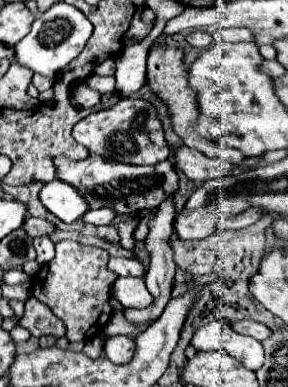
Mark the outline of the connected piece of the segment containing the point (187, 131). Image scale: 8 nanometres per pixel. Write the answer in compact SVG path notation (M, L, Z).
M151 47L149 57L147 57L147 81L153 89L153 93L157 93L163 103L169 107L171 111L171 121L173 121L173 129L175 133L183 139L183 143L191 149L201 151L207 157L217 157L217 159L225 159L231 165L237 165L245 159L245 155L241 155L237 149L225 147L225 145L217 145L215 141L203 139L193 131L193 115L199 115L197 105L193 101L193 91L187 85L187 67L183 67L183 51L181 49L167 49L167 47Z

